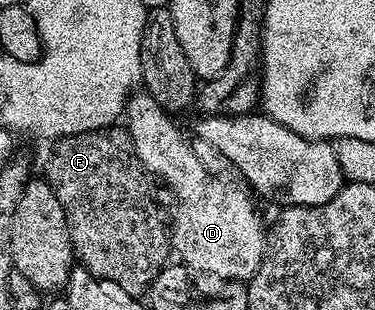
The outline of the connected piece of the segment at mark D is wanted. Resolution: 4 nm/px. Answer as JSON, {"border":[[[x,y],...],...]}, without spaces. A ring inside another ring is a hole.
{"border":[[[134,92],[123,117],[129,120],[127,136],[137,140],[138,153],[145,163],[169,177],[182,201],[175,230],[182,251],[180,264],[193,273],[206,273],[221,281],[248,282],[265,258],[267,244],[267,225],[261,222],[257,205],[249,198],[250,190],[240,189],[235,182],[224,181],[221,175],[209,170],[198,159],[196,149],[189,152],[183,142],[186,134],[150,92]]]}

